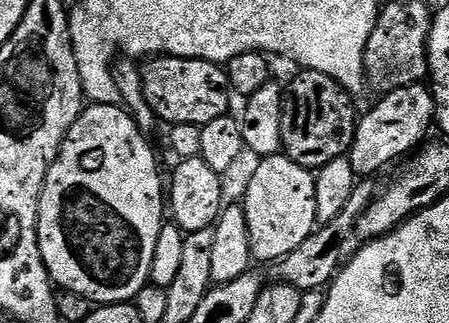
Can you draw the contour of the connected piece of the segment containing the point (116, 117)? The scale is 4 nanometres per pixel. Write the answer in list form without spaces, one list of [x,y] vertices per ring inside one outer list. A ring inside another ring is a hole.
[[[97,103],[84,107],[77,122],[73,122],[73,126],[67,131],[67,139],[59,148],[59,157],[55,159],[45,178],[43,193],[39,199],[39,249],[48,274],[60,289],[63,287],[65,291],[72,292],[75,296],[84,296],[85,299],[92,300],[90,303],[95,306],[134,301],[136,294],[142,288],[148,287],[153,266],[153,250],[157,250],[157,234],[161,234],[165,223],[164,177],[163,180],[159,177],[159,164],[155,161],[155,152],[151,149],[150,142],[143,137],[142,130],[135,125],[134,118],[124,108],[118,104]]]

